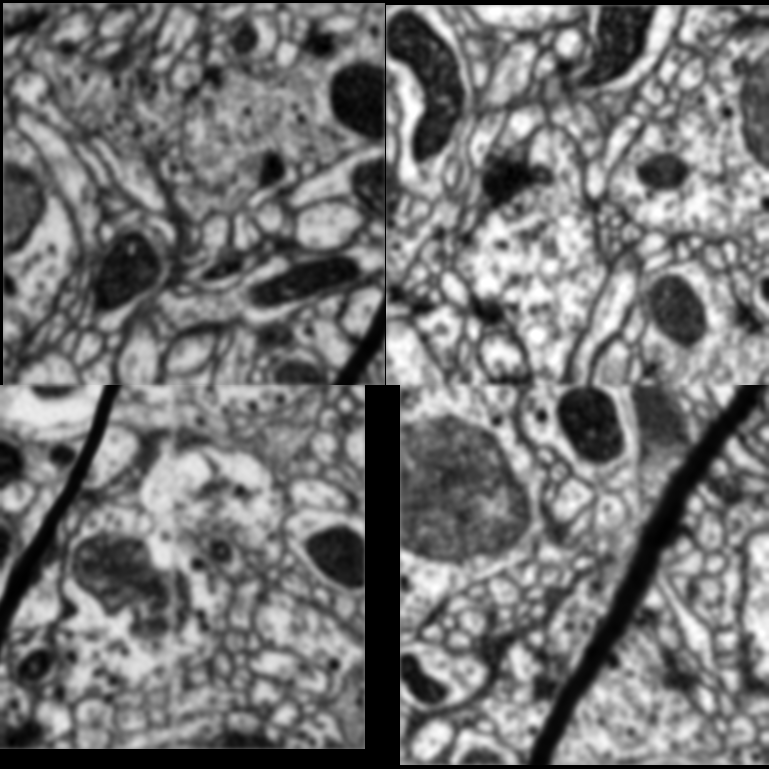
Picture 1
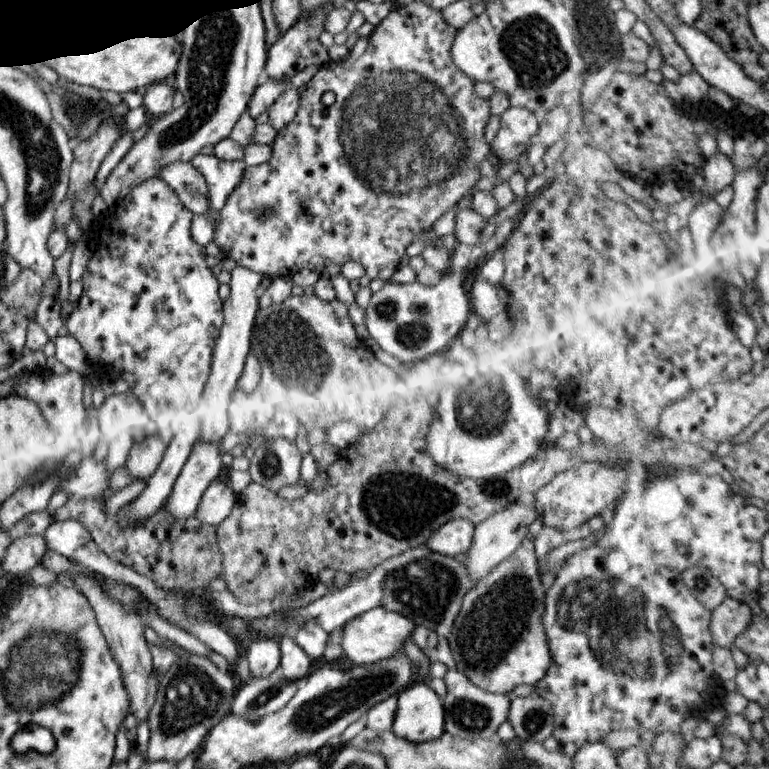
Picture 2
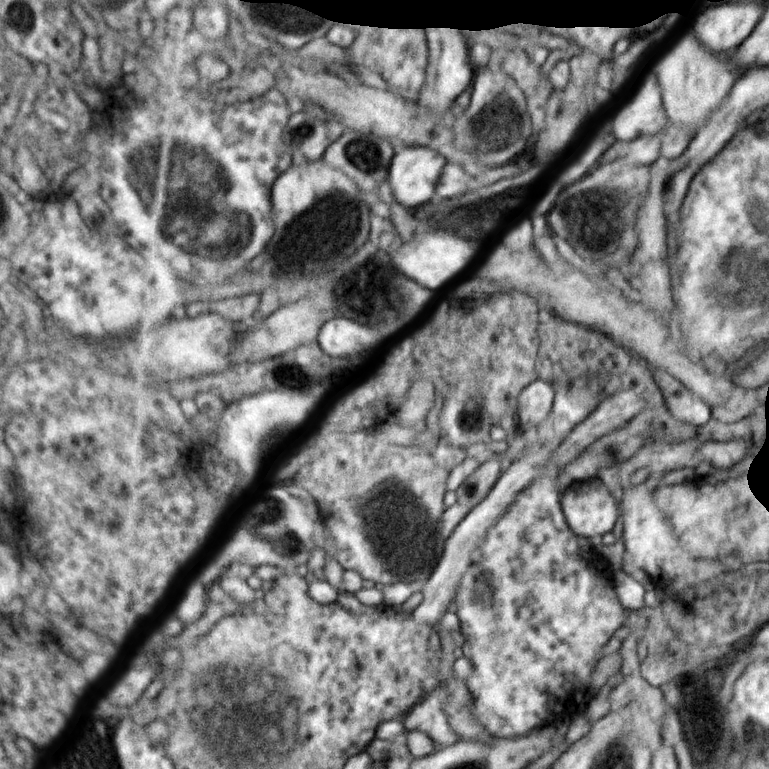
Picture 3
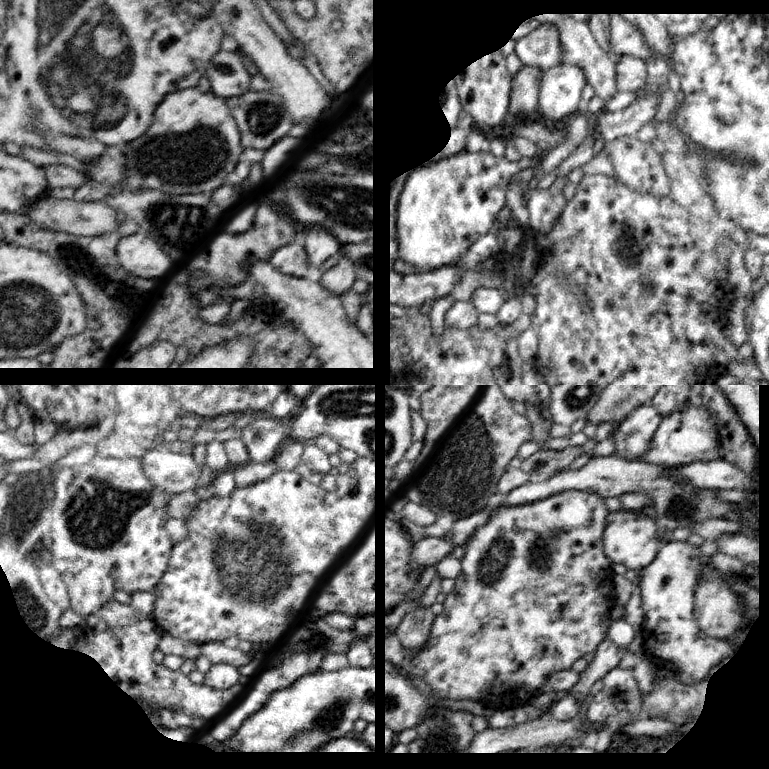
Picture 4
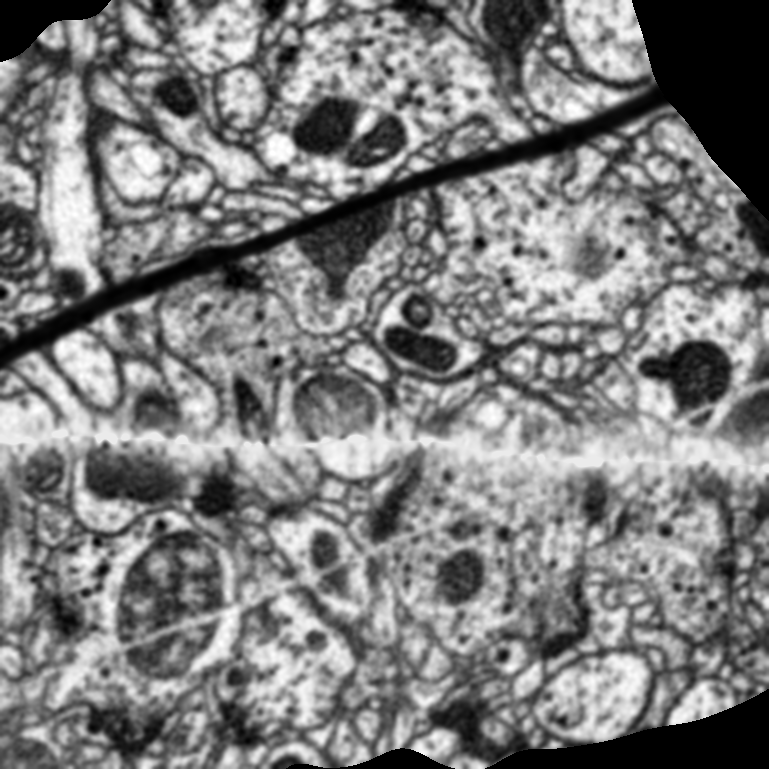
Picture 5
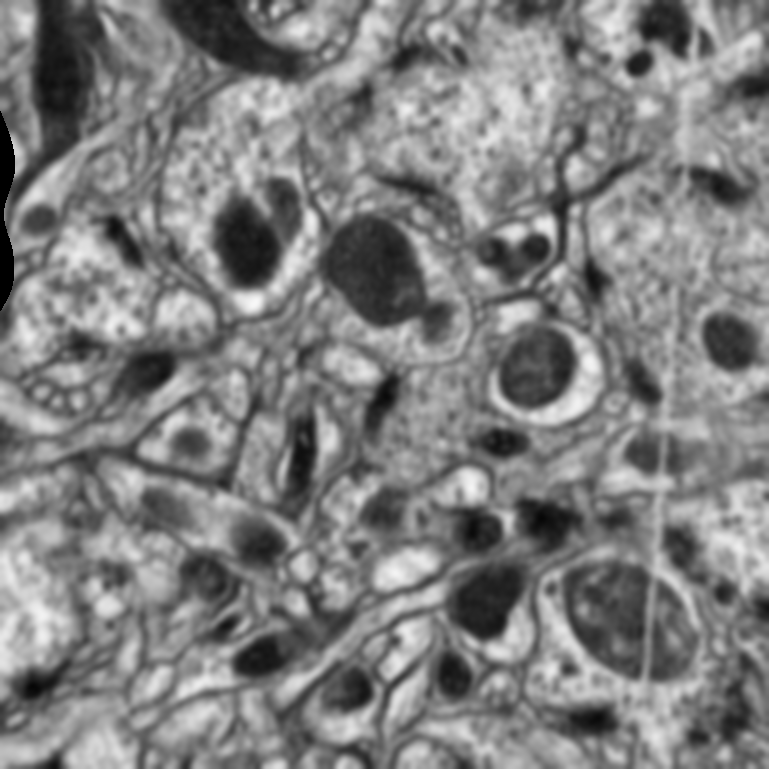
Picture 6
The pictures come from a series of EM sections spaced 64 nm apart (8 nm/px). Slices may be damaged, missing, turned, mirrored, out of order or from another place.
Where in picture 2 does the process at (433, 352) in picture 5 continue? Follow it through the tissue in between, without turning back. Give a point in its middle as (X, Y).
(414, 322)

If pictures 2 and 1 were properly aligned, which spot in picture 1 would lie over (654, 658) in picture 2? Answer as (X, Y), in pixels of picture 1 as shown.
(168, 625)

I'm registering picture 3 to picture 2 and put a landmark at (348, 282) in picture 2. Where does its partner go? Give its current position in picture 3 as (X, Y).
(329, 582)

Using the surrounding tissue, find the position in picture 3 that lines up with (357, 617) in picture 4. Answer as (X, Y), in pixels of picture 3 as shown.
(400, 715)

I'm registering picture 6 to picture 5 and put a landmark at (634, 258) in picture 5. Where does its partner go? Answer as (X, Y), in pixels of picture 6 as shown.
(539, 30)

